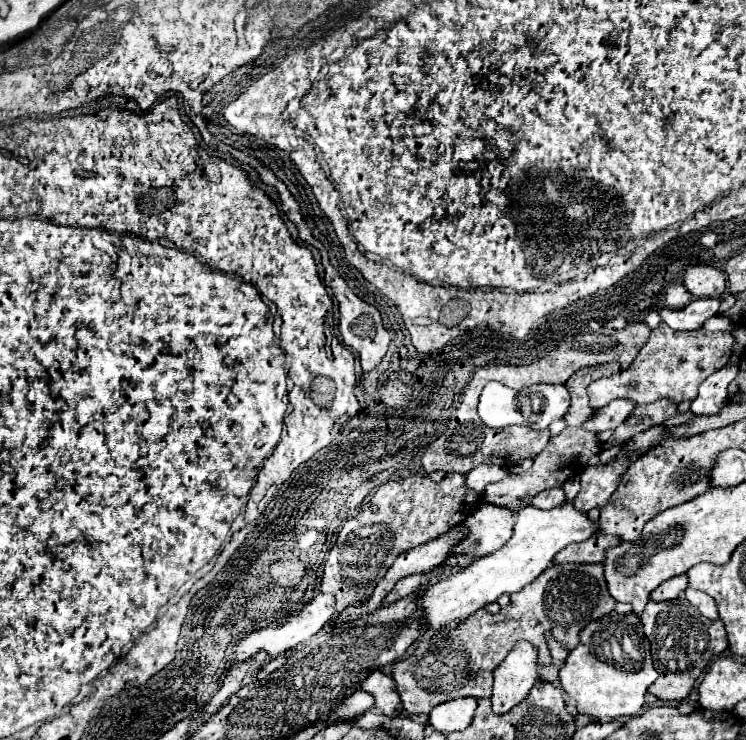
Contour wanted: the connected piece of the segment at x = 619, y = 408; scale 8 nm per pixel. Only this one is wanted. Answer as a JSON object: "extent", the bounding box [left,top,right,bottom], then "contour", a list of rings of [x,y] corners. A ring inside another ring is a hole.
{"extent":[584,400,634,434],"contour":[[[612,400],[608,406],[600,408],[592,420],[588,420],[584,424],[584,428],[588,428],[590,432],[598,434],[602,430],[614,430],[616,426],[620,426],[628,414],[632,414],[632,408],[634,408],[634,402],[630,400]]]}

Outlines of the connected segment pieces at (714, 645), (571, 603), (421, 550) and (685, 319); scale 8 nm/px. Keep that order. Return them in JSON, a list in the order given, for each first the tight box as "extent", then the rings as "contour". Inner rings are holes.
[{"extent":[640,598,728,702],"contour":[[[678,598],[670,602],[650,600],[640,616],[644,634],[652,644],[654,668],[658,680],[648,688],[662,702],[682,702],[694,688],[694,682],[706,672],[710,662],[728,648],[724,624],[702,616],[688,600]]]},{"extent":[392,564,616,716],"contour":[[[564,564],[560,568],[548,568],[548,572],[538,576],[528,588],[510,594],[510,604],[498,614],[480,608],[444,632],[426,632],[416,640],[414,650],[406,658],[392,664],[392,678],[404,702],[404,710],[416,716],[428,714],[434,706],[456,698],[490,698],[494,668],[520,640],[528,640],[538,648],[538,662],[542,666],[552,662],[544,632],[550,632],[566,650],[576,648],[580,642],[578,632],[584,624],[598,620],[616,606],[616,600],[608,594],[602,570],[602,564]]]},{"extent":[342,522,466,620],"contour":[[[460,522],[456,526],[452,526],[444,536],[438,536],[436,540],[428,540],[416,548],[410,548],[408,552],[402,552],[394,564],[388,568],[386,576],[378,582],[372,600],[368,600],[362,608],[348,608],[342,618],[344,620],[356,620],[360,618],[364,612],[372,612],[380,606],[380,602],[384,600],[384,596],[394,588],[394,584],[398,580],[402,580],[404,576],[412,576],[412,574],[424,574],[424,572],[432,572],[434,568],[438,568],[452,552],[452,548],[464,540],[466,536],[466,524]]]},{"extent":[660,298,720,330],"contour":[[[708,298],[708,300],[694,300],[686,308],[680,310],[660,310],[662,322],[666,322],[674,330],[700,330],[704,322],[718,314],[720,298]]]}]

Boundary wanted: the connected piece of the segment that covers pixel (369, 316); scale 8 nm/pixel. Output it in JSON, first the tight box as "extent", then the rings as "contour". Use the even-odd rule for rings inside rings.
{"extent":[322,250,390,372],"contour":[[[322,250],[322,266],[326,270],[324,282],[332,288],[332,294],[338,300],[338,312],[340,312],[338,330],[342,334],[342,344],[344,346],[350,346],[354,352],[358,352],[358,358],[360,358],[360,364],[362,364],[362,370],[364,372],[372,372],[382,362],[382,358],[384,358],[384,354],[388,350],[388,342],[390,342],[390,336],[388,336],[388,332],[382,326],[382,318],[380,318],[380,314],[378,314],[378,310],[374,306],[362,302],[346,286],[346,282],[340,278],[340,274],[336,272],[336,268],[328,262],[328,254],[324,250]]]}

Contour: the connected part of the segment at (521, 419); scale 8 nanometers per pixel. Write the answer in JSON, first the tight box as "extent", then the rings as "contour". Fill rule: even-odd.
{"extent":[478,382,570,430],"contour":[[[488,382],[480,394],[478,416],[490,428],[506,428],[512,424],[530,426],[534,430],[548,428],[554,420],[564,418],[570,406],[570,396],[566,386],[552,386],[552,384],[534,384],[520,390],[512,390],[500,382]]]}

